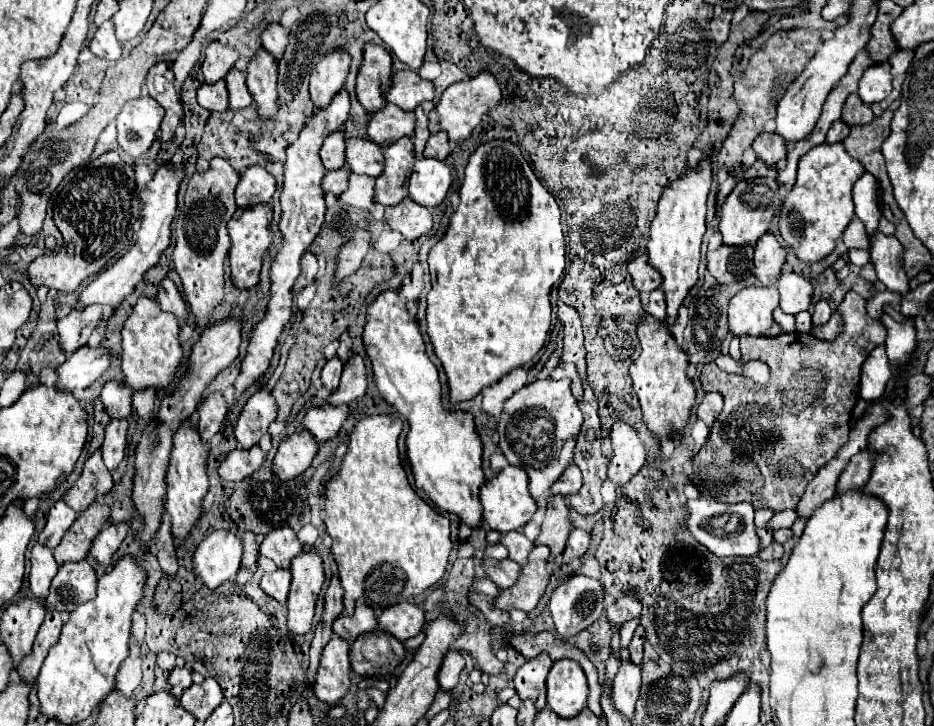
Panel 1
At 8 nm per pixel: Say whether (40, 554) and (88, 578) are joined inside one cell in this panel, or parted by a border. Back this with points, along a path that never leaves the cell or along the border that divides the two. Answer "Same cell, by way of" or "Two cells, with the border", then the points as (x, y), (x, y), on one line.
Two cells, with the border (45, 605), (46, 598), (49, 594), (52, 578), (54, 578), (54, 576), (57, 574), (59, 565)

